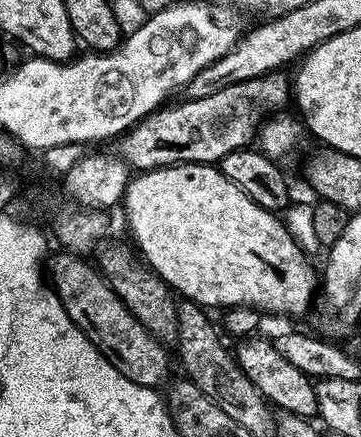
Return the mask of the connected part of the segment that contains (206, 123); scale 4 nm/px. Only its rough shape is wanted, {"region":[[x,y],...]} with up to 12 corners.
{"region":[[282,70],[152,111],[118,140],[139,173],[218,164],[293,87]]}

